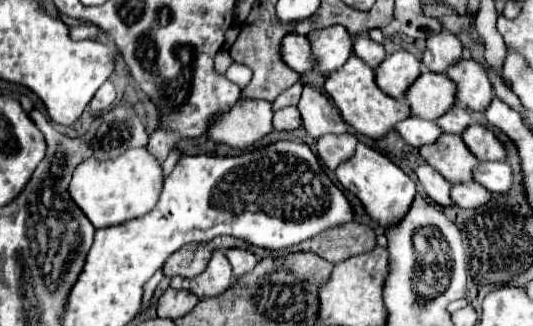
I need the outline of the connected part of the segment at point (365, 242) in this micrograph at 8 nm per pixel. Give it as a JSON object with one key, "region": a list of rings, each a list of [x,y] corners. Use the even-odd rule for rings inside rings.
{"region":[[[348,223],[340,229],[330,229],[300,245],[294,245],[288,249],[288,253],[312,251],[330,263],[338,263],[354,255],[370,253],[370,249],[374,247],[376,247],[376,233],[368,225]]]}

